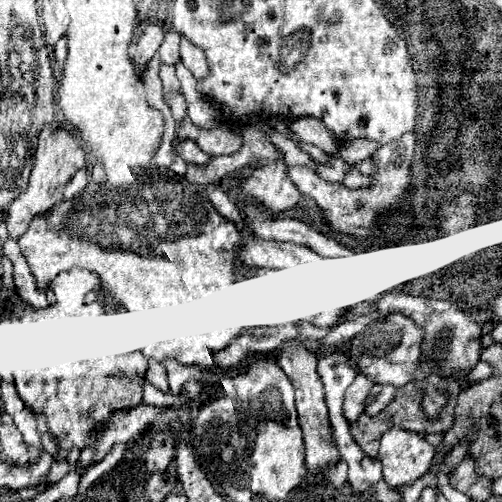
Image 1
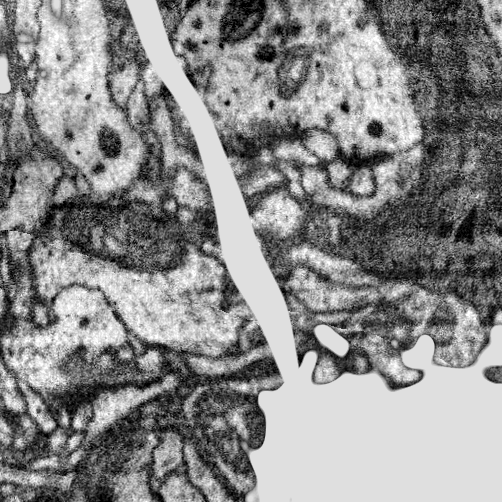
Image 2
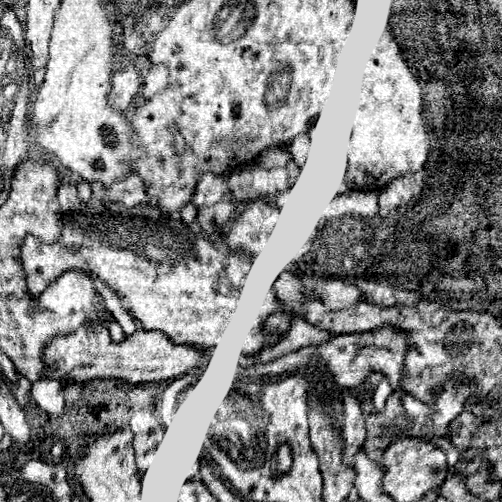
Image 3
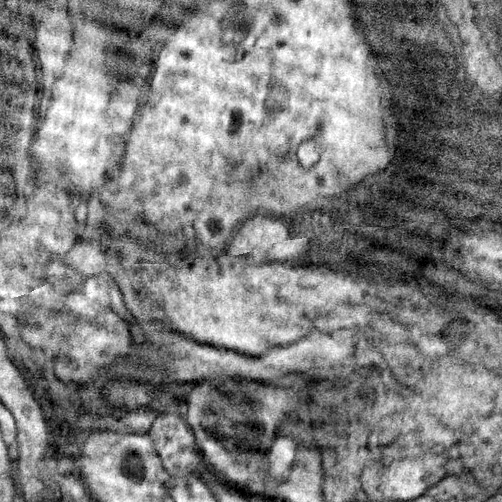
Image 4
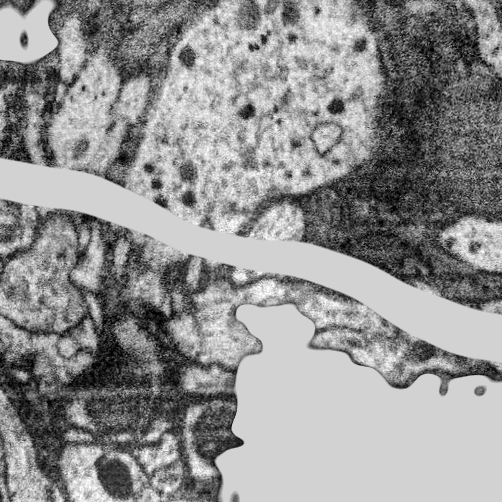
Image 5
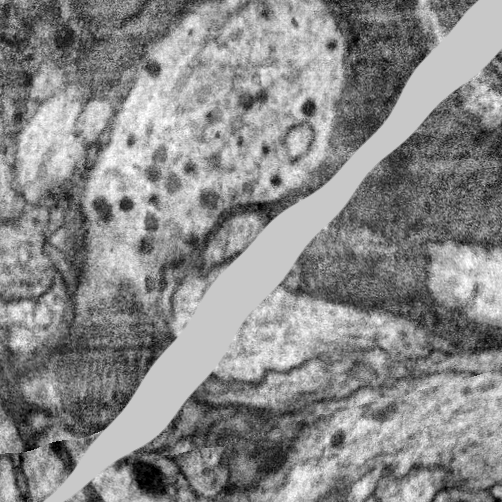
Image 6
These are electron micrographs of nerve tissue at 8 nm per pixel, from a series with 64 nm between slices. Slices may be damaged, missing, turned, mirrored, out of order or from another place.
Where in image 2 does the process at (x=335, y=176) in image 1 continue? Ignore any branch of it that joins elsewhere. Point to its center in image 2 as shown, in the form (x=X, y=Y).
(x=339, y=171)

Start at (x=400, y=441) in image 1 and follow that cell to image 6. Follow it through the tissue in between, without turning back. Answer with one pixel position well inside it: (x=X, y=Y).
(x=416, y=491)

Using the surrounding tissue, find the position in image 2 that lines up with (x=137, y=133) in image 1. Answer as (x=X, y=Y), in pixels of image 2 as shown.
(x=126, y=159)

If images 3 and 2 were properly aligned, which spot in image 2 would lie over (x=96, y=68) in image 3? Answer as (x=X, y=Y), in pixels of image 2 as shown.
(x=87, y=75)

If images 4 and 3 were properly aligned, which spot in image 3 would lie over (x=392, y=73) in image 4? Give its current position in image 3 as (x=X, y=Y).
(x=423, y=77)

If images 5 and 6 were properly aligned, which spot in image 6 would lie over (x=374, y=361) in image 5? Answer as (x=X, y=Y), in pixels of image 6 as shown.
(x=387, y=368)

